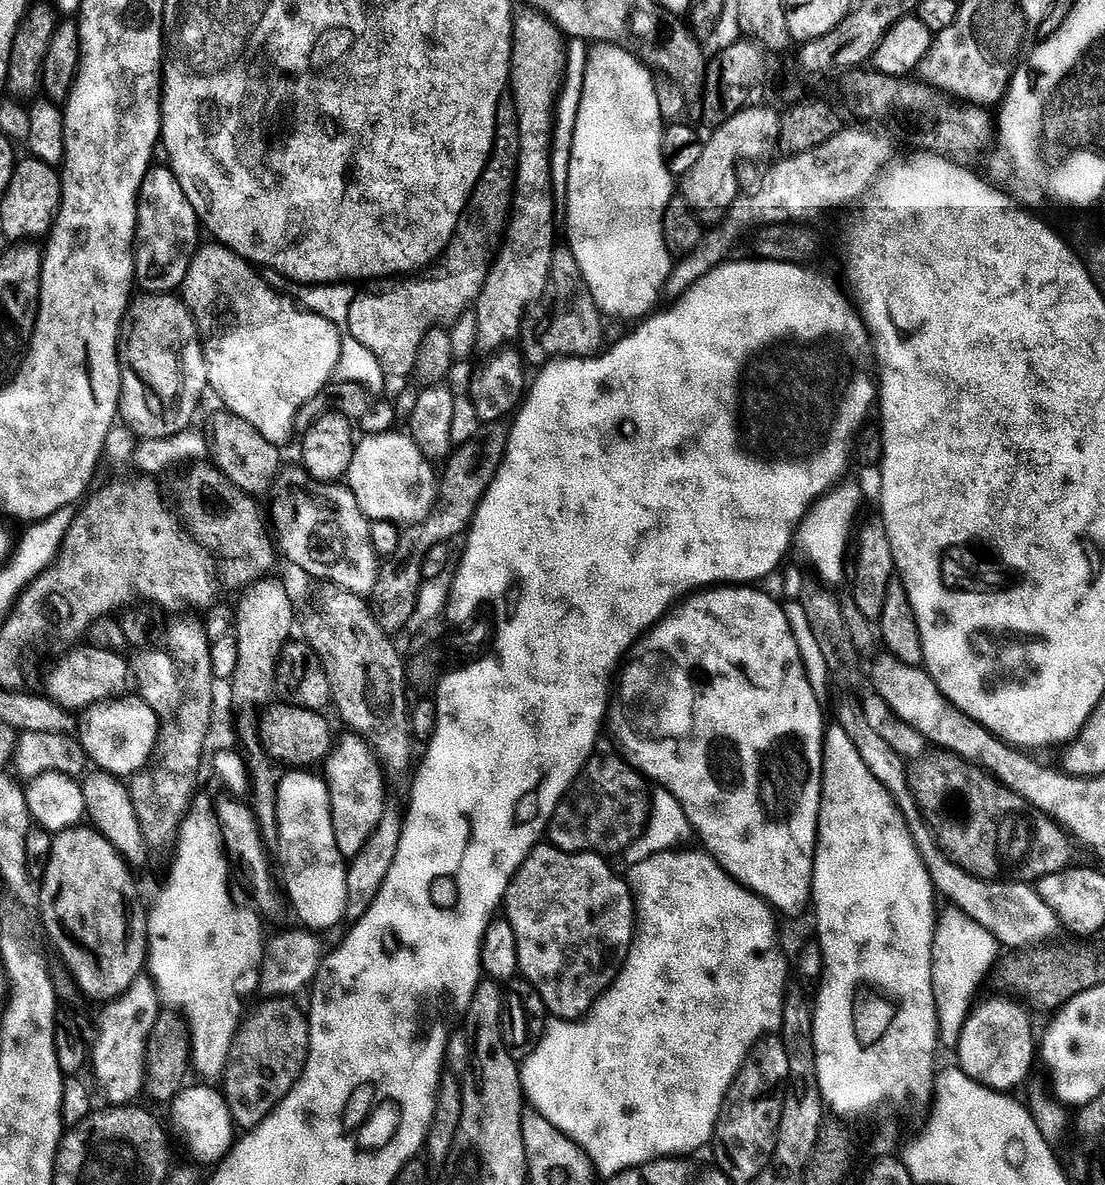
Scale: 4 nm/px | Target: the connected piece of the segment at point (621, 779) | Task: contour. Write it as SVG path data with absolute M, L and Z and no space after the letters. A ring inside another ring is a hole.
M623 759L588 761L582 773L583 783L588 783L588 800L580 804L592 825L589 828L568 828L563 832L556 822L549 824L546 833L551 847L557 848L564 856L573 858L608 858L604 856L624 856L631 866L641 863L640 842L645 839L648 821L651 818L653 797L650 784L635 768ZM552 839L552 840L551 840Z

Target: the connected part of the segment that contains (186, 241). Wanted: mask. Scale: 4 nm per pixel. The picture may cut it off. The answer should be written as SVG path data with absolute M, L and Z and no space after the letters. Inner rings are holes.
M153 167L146 174L140 187L140 203L136 205L136 284L141 293L150 288L167 288L170 294L185 287L184 279L192 268L192 259L196 256L196 247L200 244L202 225L194 206L190 206L188 195L182 190L171 167Z

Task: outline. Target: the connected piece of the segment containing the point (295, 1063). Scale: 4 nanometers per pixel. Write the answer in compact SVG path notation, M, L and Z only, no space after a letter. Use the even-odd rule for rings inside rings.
M268 998L264 1005L243 1021L232 1046L231 1058L222 1075L222 1093L229 1106L229 1112L237 1129L251 1130L267 1120L280 1103L288 1097L300 1081L300 1075L310 1054L310 1030L305 1009L299 1008L292 998Z

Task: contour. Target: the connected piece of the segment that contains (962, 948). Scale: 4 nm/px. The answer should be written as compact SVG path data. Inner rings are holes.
M955 906L939 913L936 922L936 937L932 947L932 985L936 995L936 1013L940 1023L940 1044L956 1048L974 1004L972 999L988 971L996 964L998 943L994 935L983 929Z

